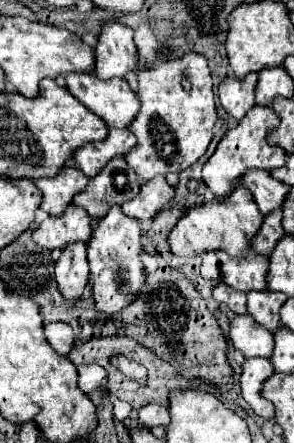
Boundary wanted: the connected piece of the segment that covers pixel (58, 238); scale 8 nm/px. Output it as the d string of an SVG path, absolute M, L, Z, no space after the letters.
M77 205L65 213L65 217L45 219L37 231L33 231L33 241L43 251L65 249L71 243L89 243L91 241L91 217Z

